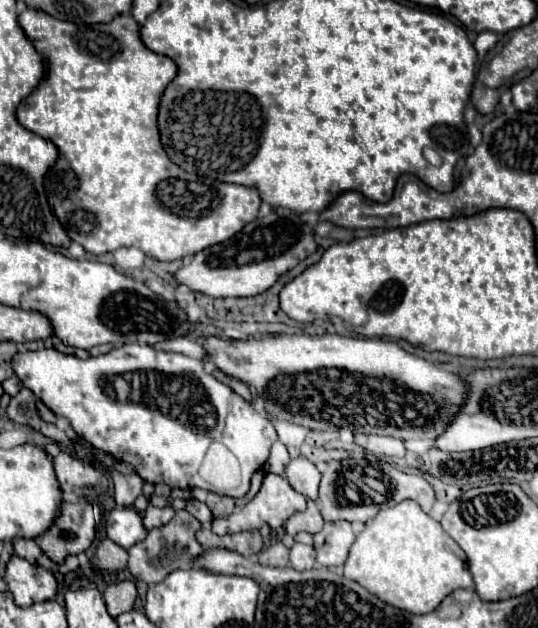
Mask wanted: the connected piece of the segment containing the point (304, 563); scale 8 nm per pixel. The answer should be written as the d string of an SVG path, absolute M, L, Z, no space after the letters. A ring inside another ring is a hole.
M294 544L290 548L290 564L294 570L310 570L314 566L316 552L312 546L306 544Z

